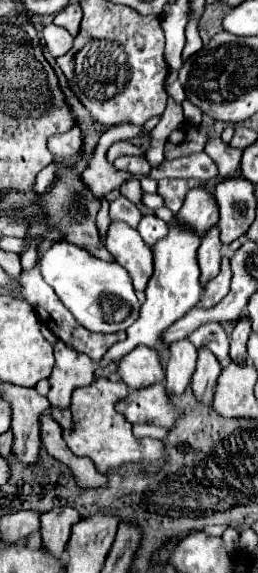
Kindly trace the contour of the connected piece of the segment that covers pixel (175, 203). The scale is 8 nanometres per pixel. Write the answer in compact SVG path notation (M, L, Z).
M165 179L165 181L159 181L157 195L163 197L165 207L169 207L175 215L183 205L185 193L197 185L201 185L197 179L191 179L191 181L189 179Z

